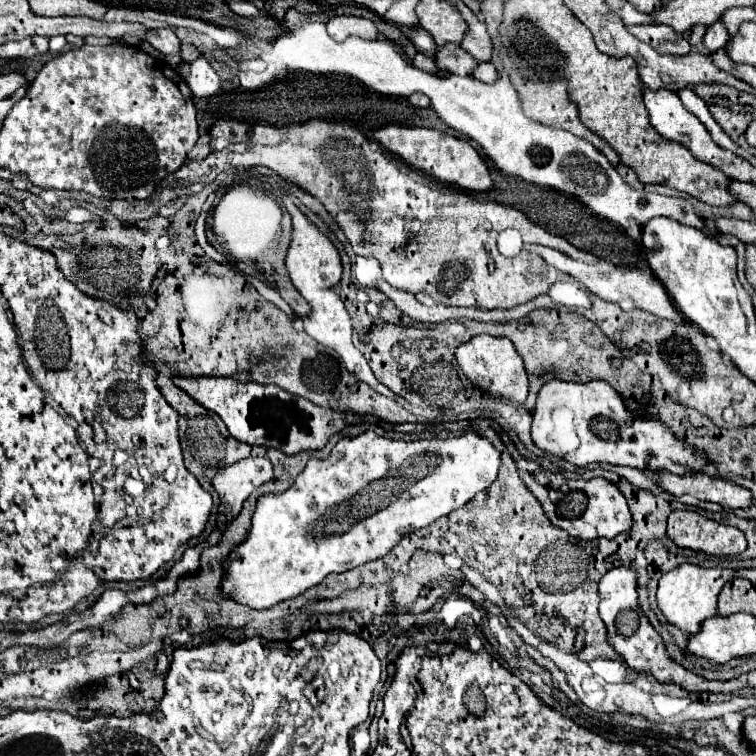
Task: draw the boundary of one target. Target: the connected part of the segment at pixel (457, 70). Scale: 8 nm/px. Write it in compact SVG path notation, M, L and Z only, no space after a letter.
M450 44L450 46L438 48L436 64L452 74L458 74L458 76L472 76L472 72L478 66L478 60L472 58L464 48Z

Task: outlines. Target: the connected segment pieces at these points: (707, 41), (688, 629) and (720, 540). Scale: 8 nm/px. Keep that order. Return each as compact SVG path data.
M716 22L714 26L708 28L706 36L704 36L704 46L710 50L710 52L716 52L720 50L722 46L726 46L726 42L730 40L730 34L724 26L724 22Z
M680 564L678 568L670 570L668 574L664 574L660 578L660 584L658 584L658 606L662 610L662 614L672 622L676 624L682 632L686 634L696 634L702 626L702 622L706 618L712 618L712 616L718 616L718 594L722 590L722 586L732 580L734 576L740 576L744 574L742 570L730 570L730 568L700 568L700 566L694 566L694 564Z
M692 510L670 512L668 538L680 548L718 556L740 554L746 550L746 538L738 528L718 524Z

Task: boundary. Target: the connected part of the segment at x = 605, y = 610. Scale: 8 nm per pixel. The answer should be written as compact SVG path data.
M628 566L616 568L616 572L606 572L600 580L600 616L608 628L608 640L616 648L618 654L626 660L626 664L636 672L650 672L658 682L674 682L688 692L734 692L744 686L744 680L750 678L750 674L742 674L732 680L706 680L704 676L698 676L684 666L676 664L664 646L662 636L652 628L648 622L648 616L640 610L638 604L638 578L636 572Z

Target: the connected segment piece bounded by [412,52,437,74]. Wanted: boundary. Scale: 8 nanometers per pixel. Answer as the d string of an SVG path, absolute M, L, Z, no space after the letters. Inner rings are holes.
M419 52L416 53L412 64L416 68L429 72L429 73L434 74L437 71L434 61L430 57L427 57L426 55Z

